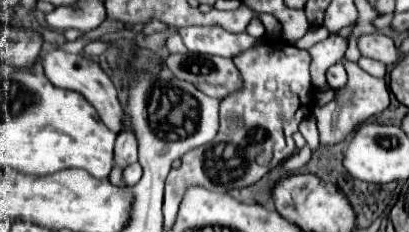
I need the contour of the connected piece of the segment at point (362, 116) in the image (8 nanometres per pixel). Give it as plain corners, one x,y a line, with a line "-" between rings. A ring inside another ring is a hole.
343,59
343,67
349,75
347,85
335,91
335,99
331,103
313,109
313,113
317,117
317,127
319,127
319,141
321,141
323,147
331,147
331,145
337,145
337,143
345,141
345,137
349,133
353,133
353,129
357,125
361,125
369,117
381,113
389,105
389,89
387,89
385,79
369,75
357,63
347,61
347,59

